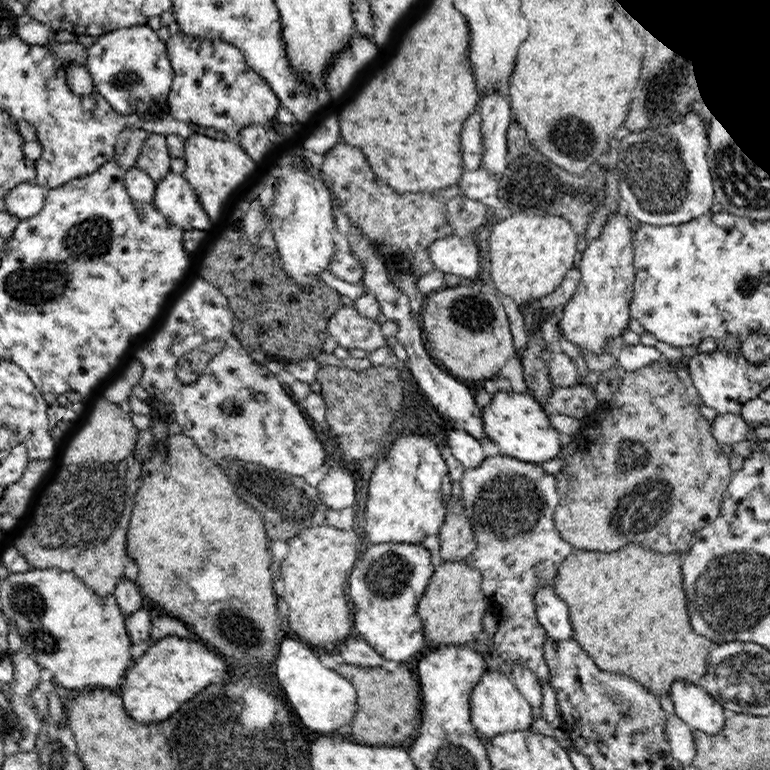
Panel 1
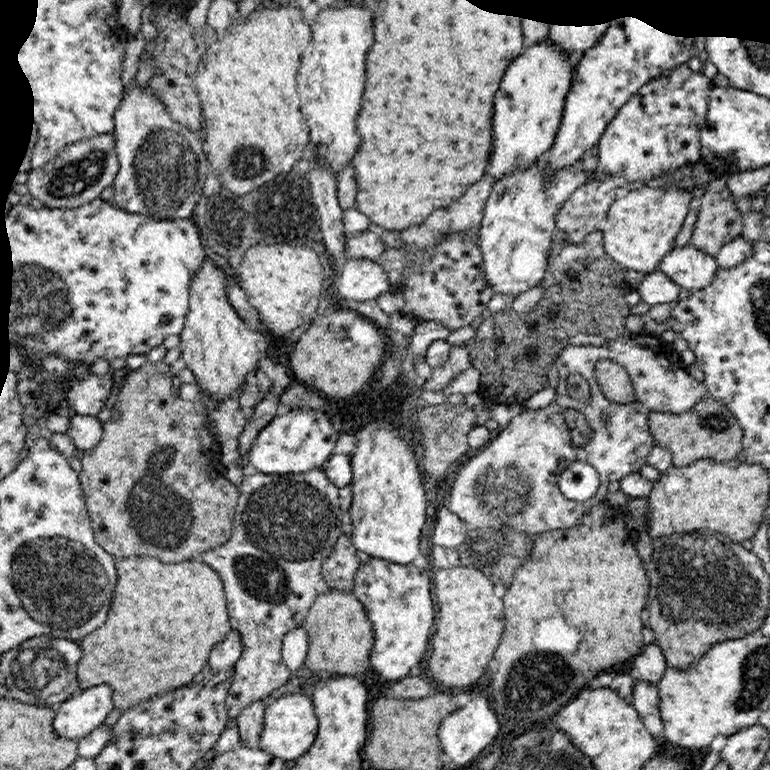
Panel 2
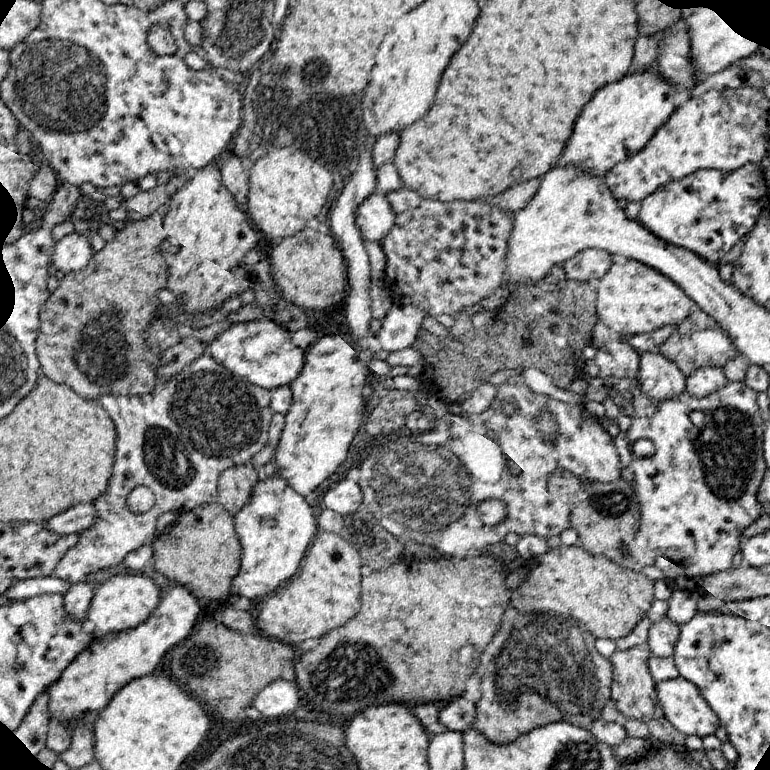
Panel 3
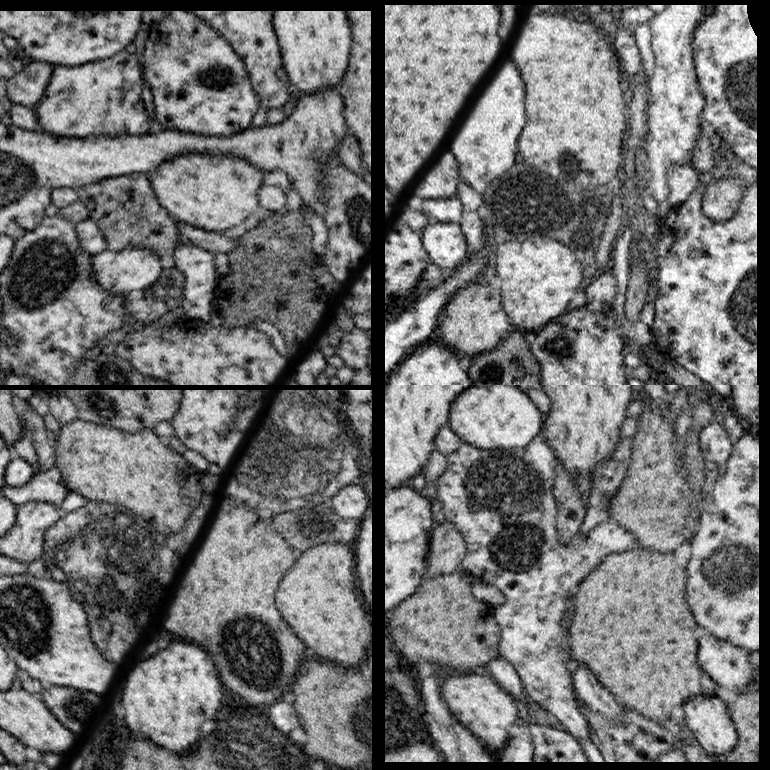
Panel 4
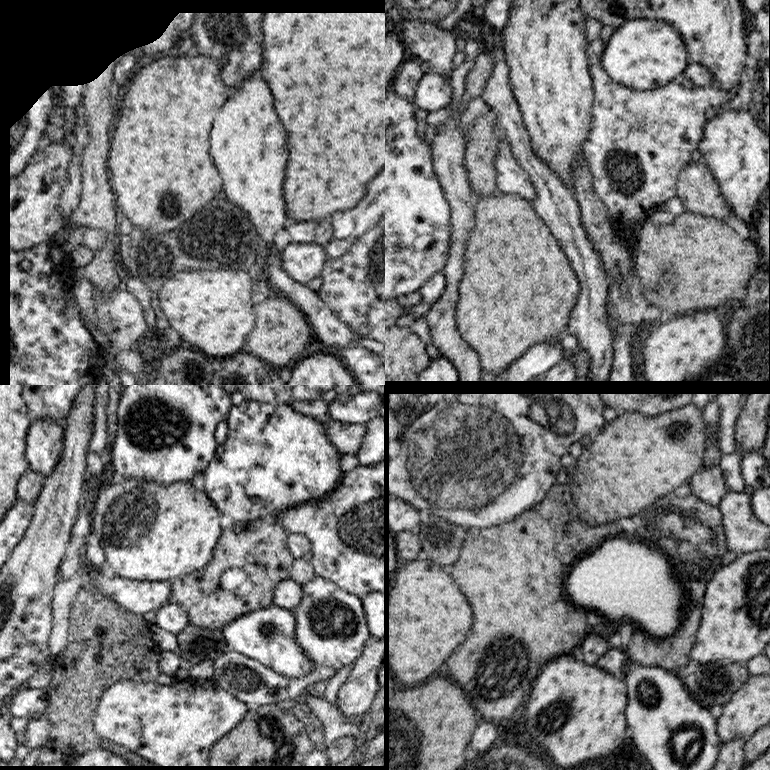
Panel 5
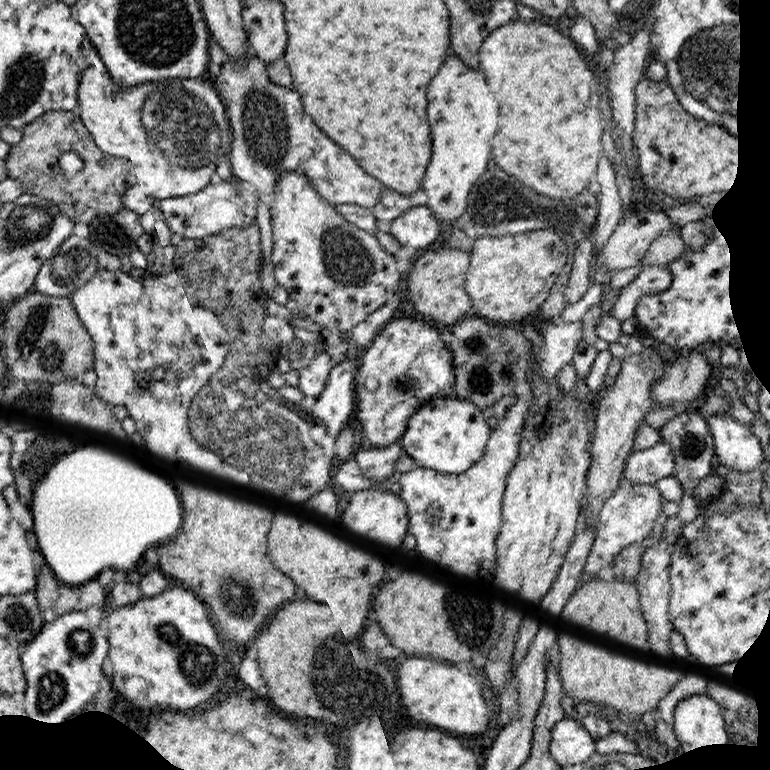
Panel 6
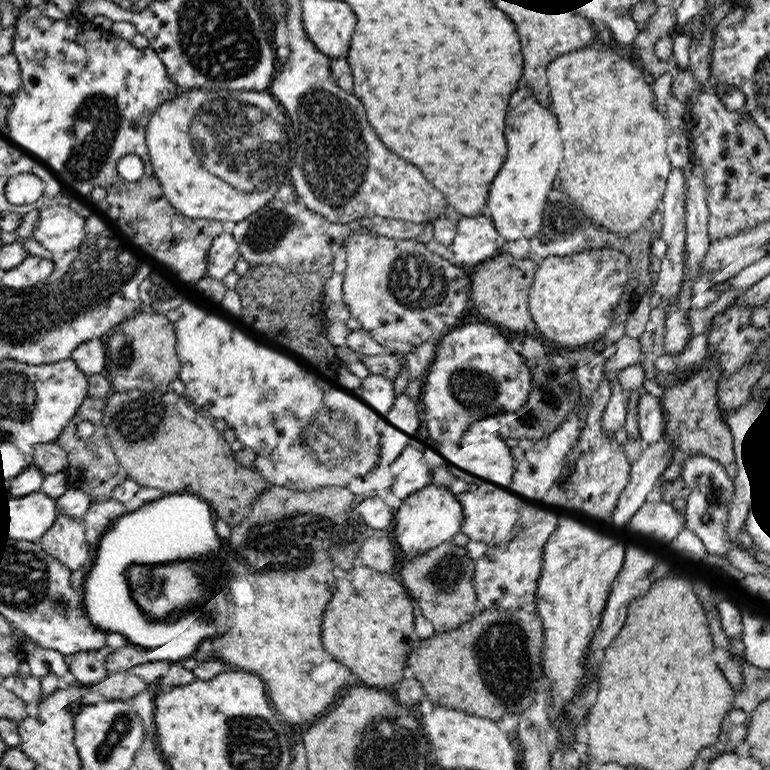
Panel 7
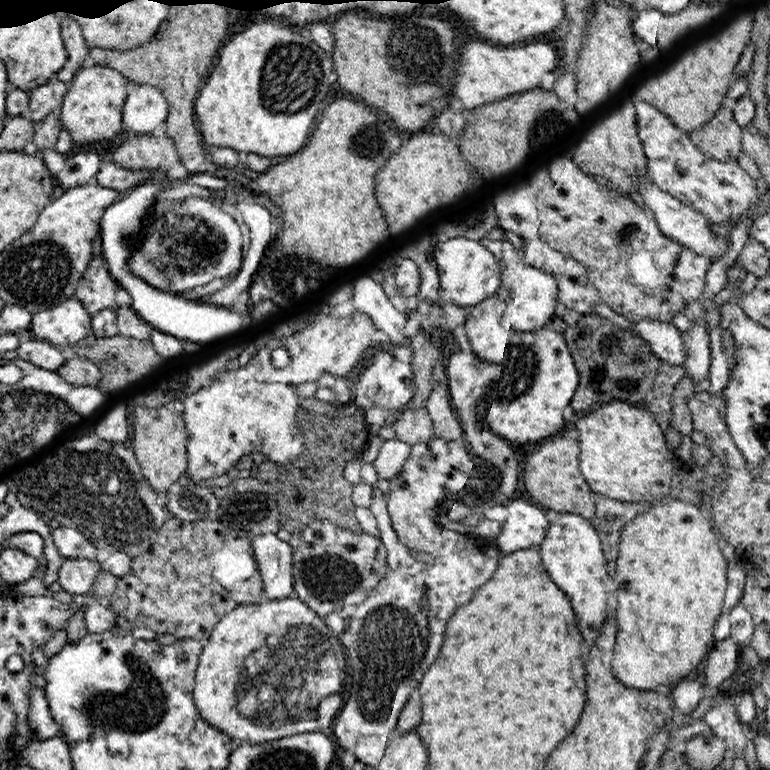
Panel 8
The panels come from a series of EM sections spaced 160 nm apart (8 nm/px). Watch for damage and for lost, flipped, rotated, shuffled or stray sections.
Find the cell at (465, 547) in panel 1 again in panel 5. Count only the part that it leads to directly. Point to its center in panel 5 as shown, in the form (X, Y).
(698, 191)

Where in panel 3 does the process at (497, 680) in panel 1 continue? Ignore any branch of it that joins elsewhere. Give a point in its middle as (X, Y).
(119, 603)

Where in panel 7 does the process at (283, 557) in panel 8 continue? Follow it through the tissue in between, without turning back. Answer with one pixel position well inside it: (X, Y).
(223, 255)

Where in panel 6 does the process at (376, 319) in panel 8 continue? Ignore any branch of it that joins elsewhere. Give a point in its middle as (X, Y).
(334, 406)

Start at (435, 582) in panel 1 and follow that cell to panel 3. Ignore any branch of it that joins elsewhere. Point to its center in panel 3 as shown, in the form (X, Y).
(201, 552)

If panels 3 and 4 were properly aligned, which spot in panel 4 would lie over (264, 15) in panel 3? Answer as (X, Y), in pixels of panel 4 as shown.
(643, 133)

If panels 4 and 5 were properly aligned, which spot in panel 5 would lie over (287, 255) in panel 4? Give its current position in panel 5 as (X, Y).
(91, 609)

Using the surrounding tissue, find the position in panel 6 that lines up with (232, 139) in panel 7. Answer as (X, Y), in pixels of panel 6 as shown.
(171, 120)

